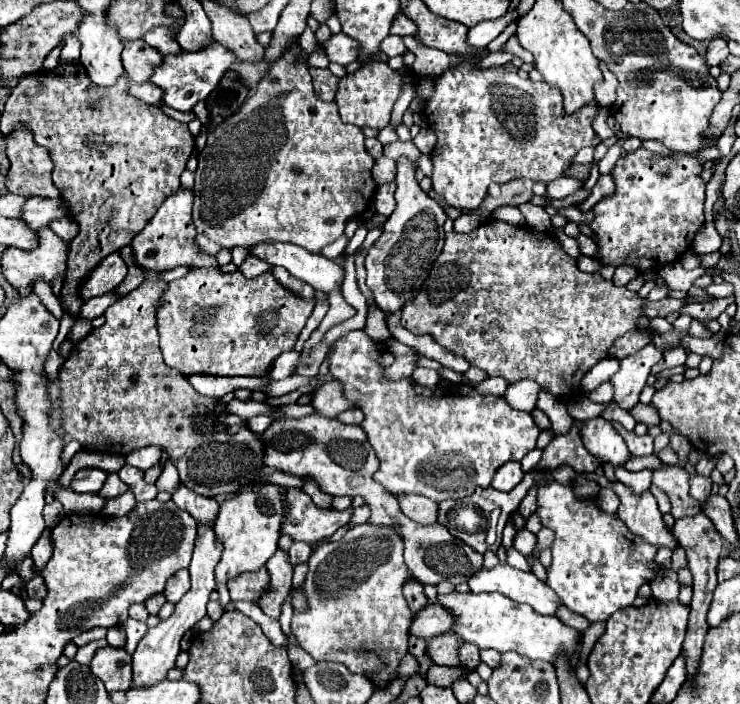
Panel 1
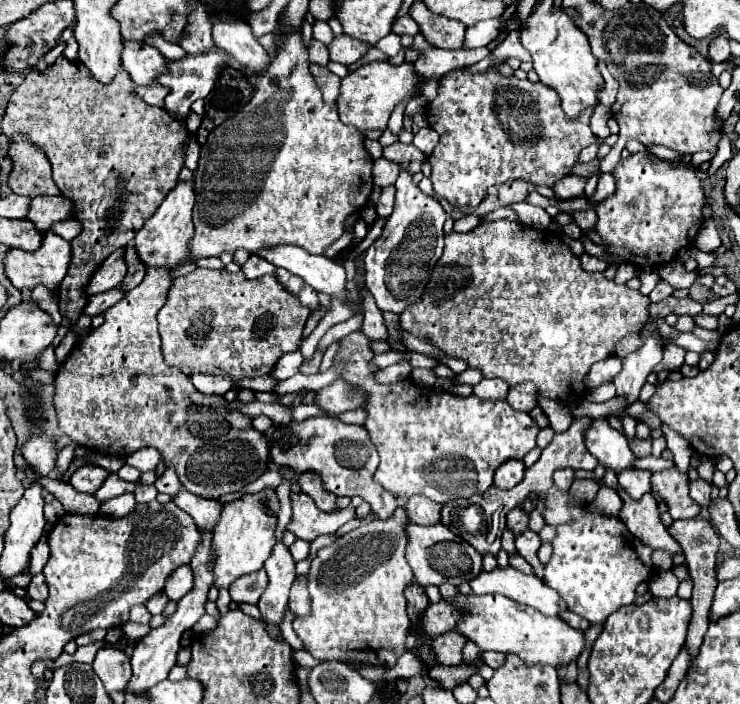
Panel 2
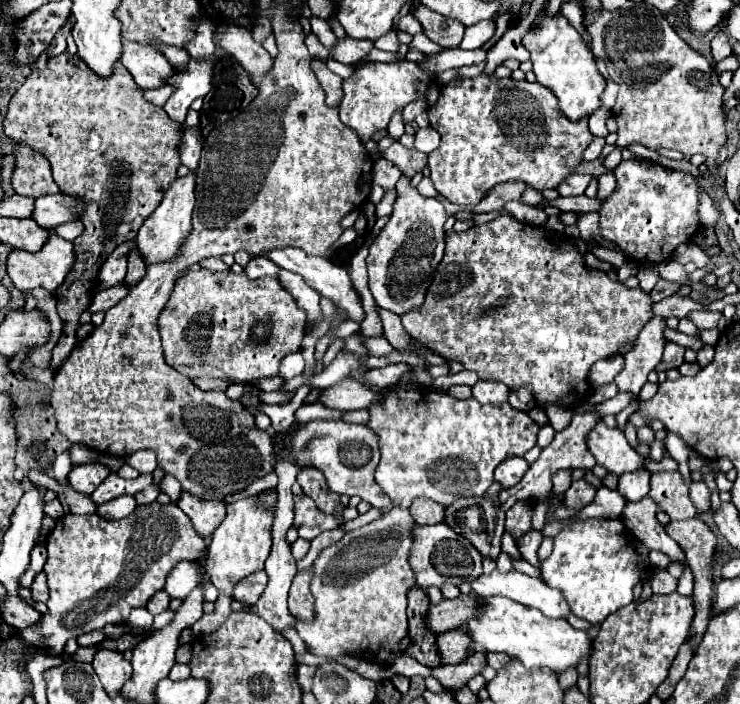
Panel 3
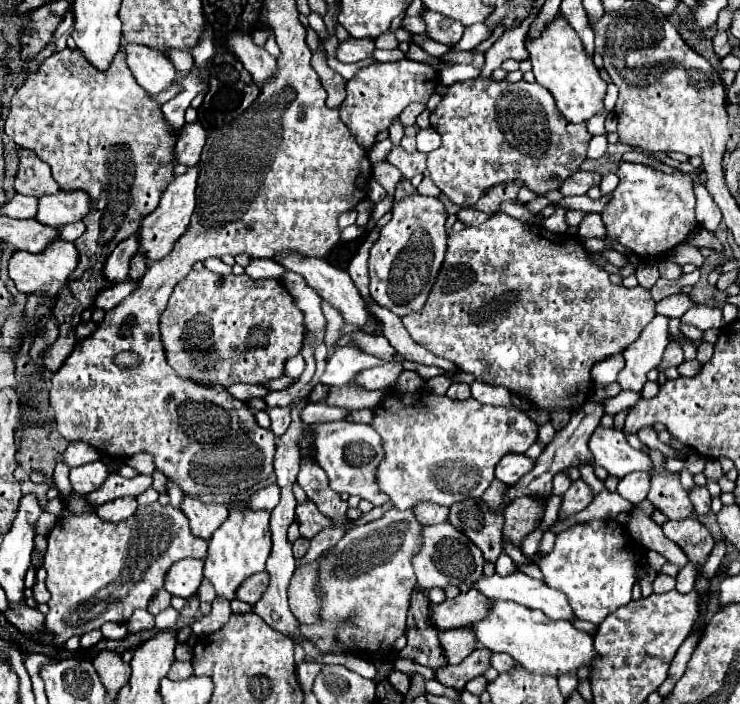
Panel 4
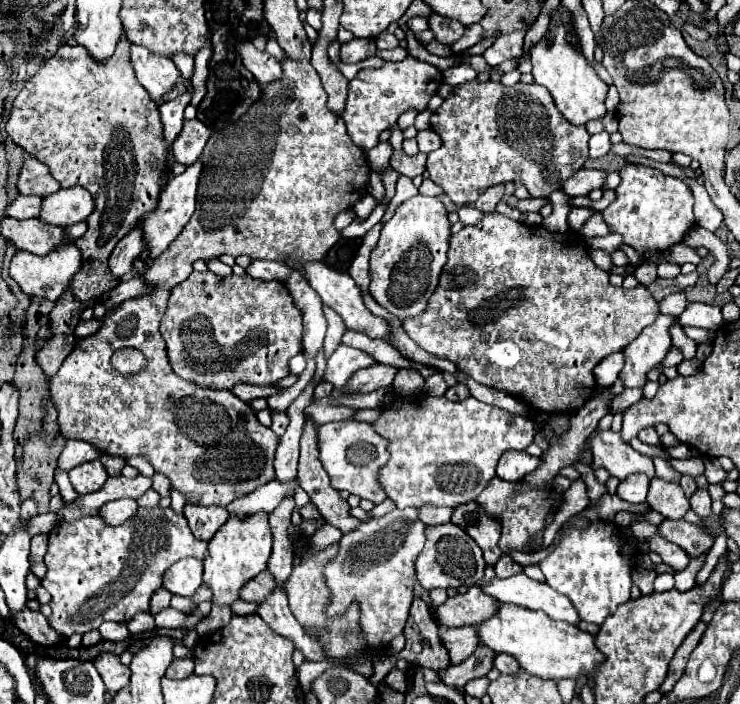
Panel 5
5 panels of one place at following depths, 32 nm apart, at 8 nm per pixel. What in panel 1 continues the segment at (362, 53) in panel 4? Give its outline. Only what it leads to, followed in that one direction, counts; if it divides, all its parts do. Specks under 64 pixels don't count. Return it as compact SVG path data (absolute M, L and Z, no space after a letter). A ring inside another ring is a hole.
M338 32L338 34L332 34L326 42L322 42L322 48L324 48L324 54L328 56L330 62L336 62L336 64L350 64L356 60L358 56L358 44L356 40L352 40L350 36Z

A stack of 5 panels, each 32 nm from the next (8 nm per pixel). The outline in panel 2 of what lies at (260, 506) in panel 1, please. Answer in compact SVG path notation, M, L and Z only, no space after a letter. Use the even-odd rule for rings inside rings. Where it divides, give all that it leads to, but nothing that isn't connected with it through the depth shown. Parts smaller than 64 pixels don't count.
M264 488L258 494L244 494L234 502L222 504L220 520L214 528L214 550L218 552L214 562L214 586L228 588L236 578L256 572L264 566L276 544L276 520L278 520L278 496L276 488Z

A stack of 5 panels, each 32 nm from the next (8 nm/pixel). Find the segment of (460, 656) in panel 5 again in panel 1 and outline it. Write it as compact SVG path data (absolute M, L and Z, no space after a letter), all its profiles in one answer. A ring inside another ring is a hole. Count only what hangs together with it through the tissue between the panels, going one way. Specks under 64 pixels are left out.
M452 632L434 636L428 642L428 656L438 666L454 666L456 668L456 666L460 666L460 662L458 662L460 644L462 644L462 640L456 638L456 634L452 634Z

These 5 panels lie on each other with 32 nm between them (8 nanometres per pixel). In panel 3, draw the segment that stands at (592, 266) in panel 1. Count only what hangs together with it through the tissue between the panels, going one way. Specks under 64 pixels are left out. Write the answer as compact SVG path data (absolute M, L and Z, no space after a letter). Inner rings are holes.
M586 252L584 254L584 260L588 268L602 270L607 273L617 270L612 264L598 260L591 252Z

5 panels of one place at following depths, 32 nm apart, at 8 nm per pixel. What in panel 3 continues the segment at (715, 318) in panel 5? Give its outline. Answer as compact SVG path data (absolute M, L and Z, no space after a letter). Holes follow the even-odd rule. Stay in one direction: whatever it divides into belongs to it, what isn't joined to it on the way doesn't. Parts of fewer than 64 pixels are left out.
M700 310L700 312L690 312L688 318L700 328L716 328L718 320L720 320L720 312L708 312L708 310Z

